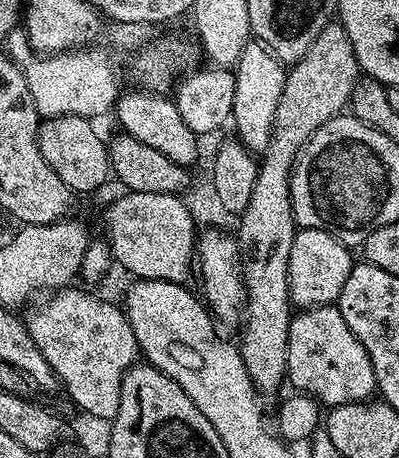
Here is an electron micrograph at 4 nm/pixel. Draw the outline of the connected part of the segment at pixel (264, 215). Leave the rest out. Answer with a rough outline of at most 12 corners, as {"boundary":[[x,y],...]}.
{"boundary":[[327,23],[287,71],[237,219],[237,346],[260,392],[287,379],[291,171],[350,104],[359,62]]}

